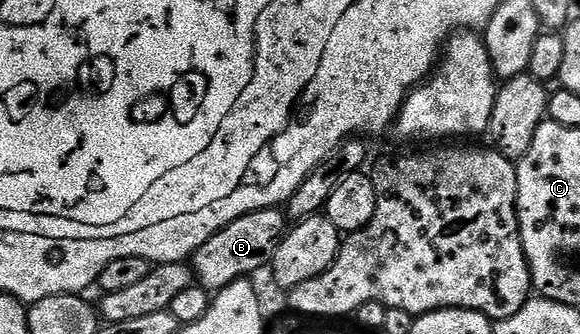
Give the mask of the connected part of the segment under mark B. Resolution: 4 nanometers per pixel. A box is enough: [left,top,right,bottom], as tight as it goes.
[190,207,286,293]

